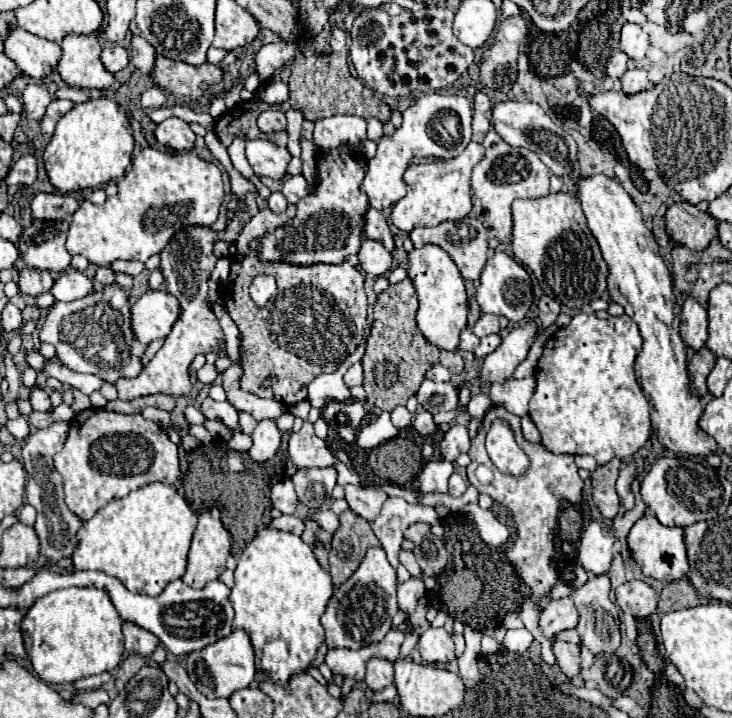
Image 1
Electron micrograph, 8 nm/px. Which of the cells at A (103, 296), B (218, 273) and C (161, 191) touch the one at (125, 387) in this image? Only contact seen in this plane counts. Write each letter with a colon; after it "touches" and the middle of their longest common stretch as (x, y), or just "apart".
A: touches (130, 378)
B: touches (212, 269)
C: touches (180, 231)

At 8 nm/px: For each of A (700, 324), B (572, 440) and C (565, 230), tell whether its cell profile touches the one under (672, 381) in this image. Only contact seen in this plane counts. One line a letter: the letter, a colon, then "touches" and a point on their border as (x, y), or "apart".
A: touches (680, 331)
B: touches (634, 371)
C: touches (595, 239)

